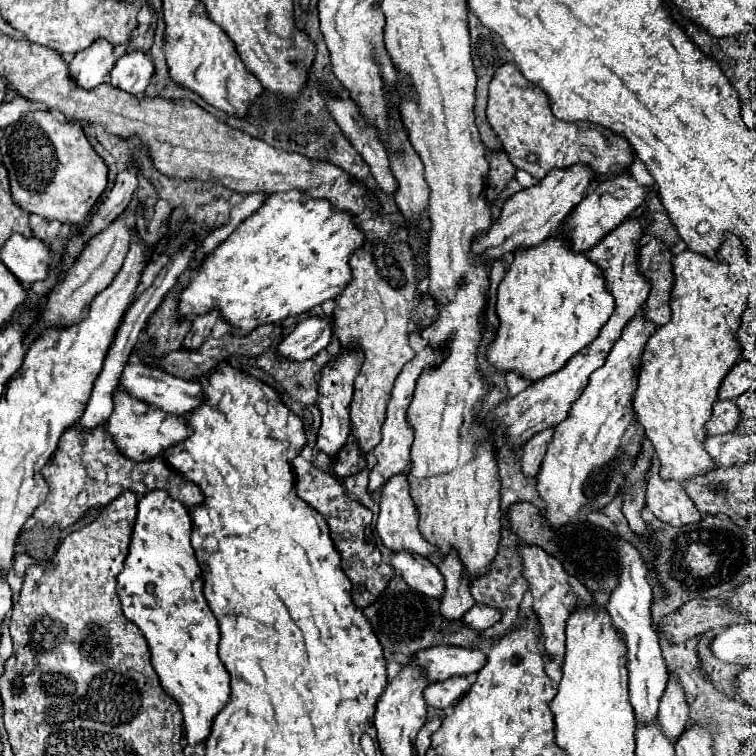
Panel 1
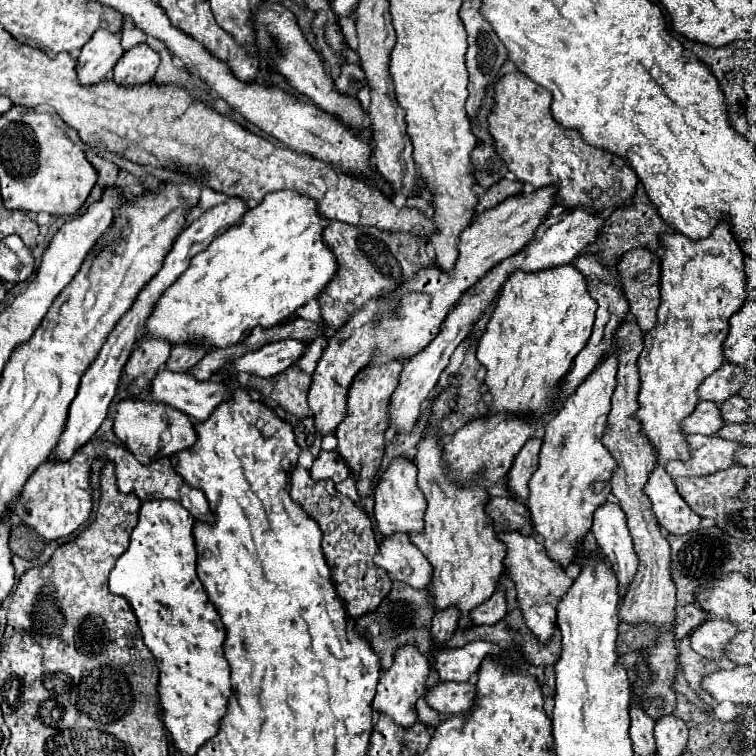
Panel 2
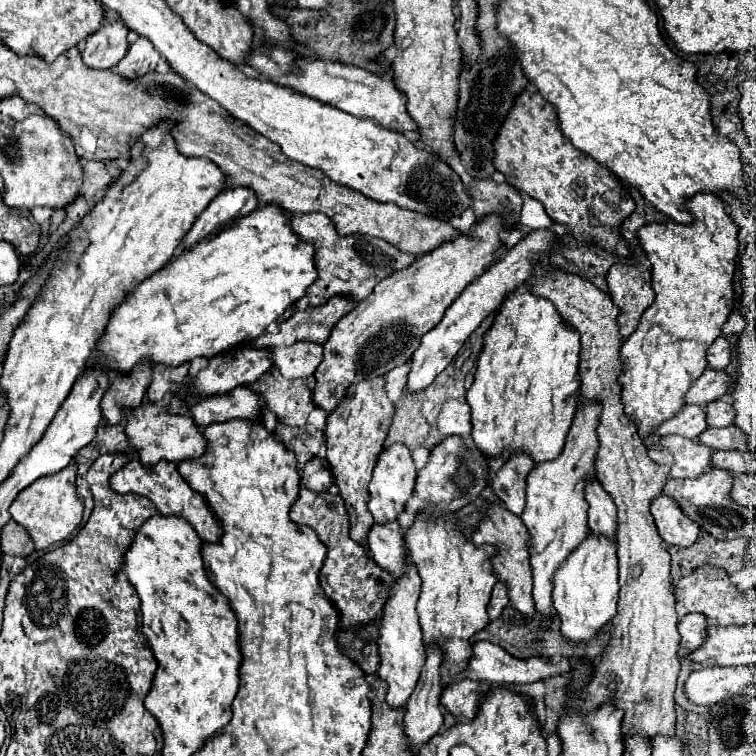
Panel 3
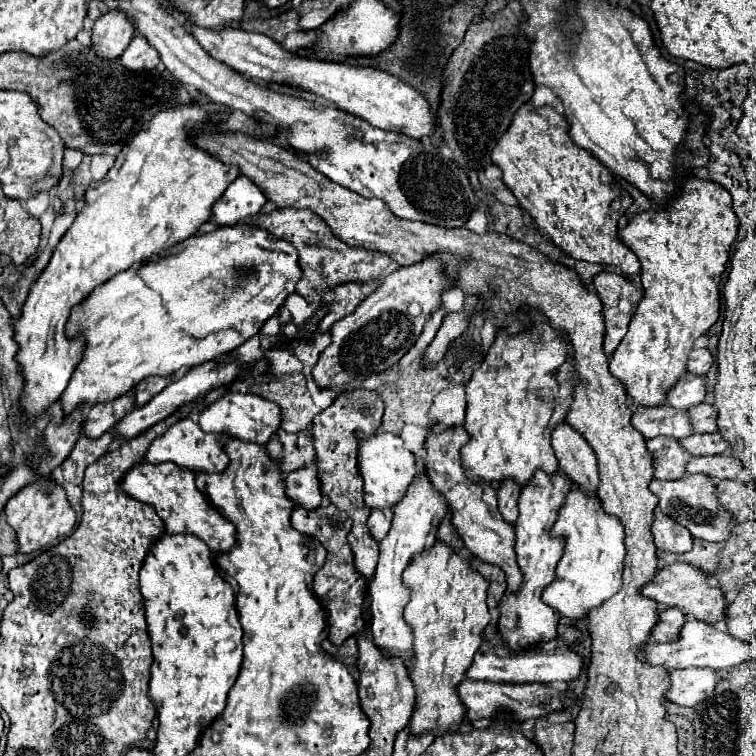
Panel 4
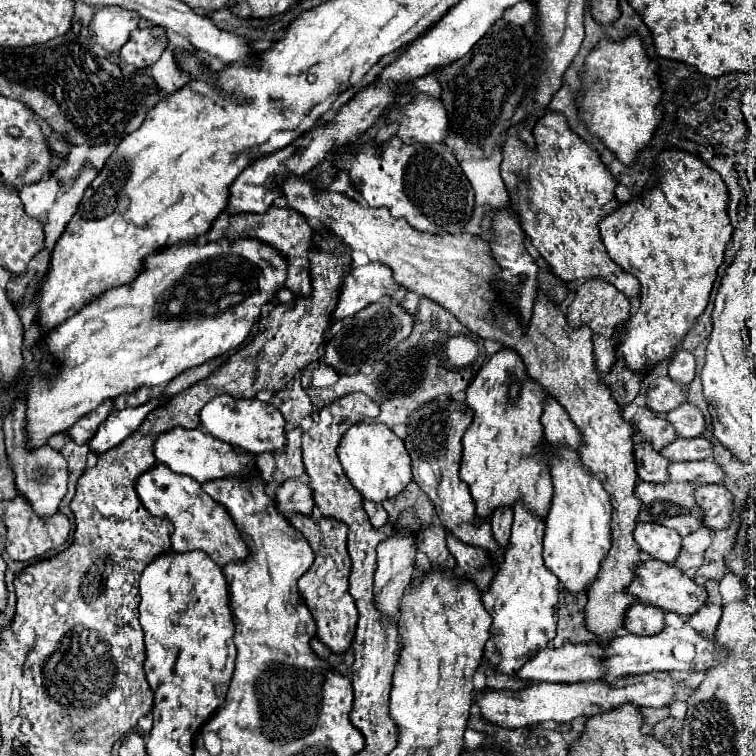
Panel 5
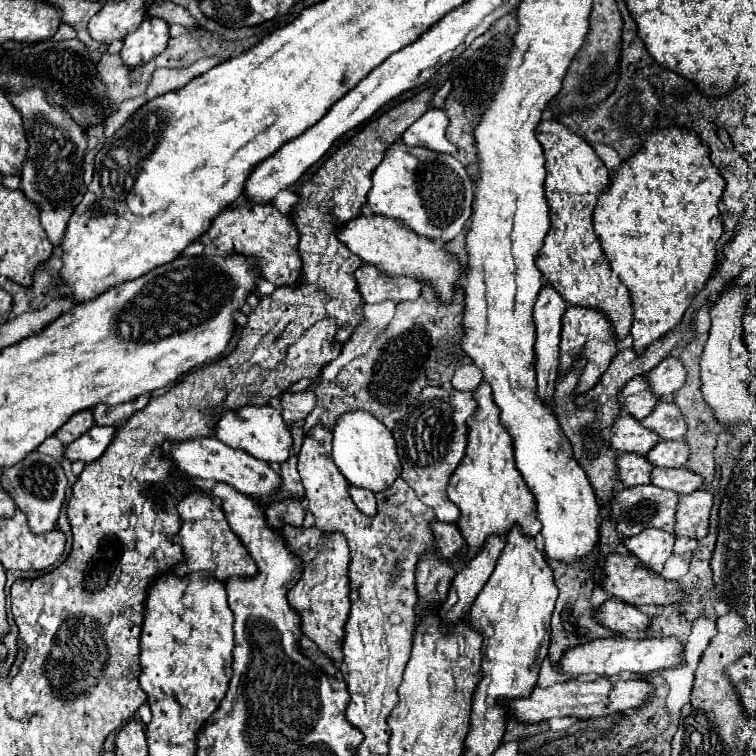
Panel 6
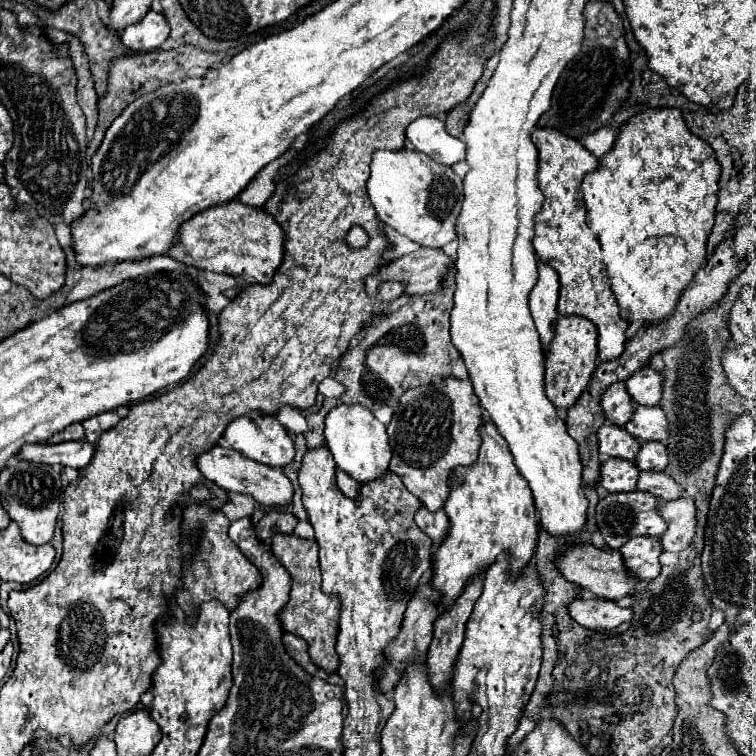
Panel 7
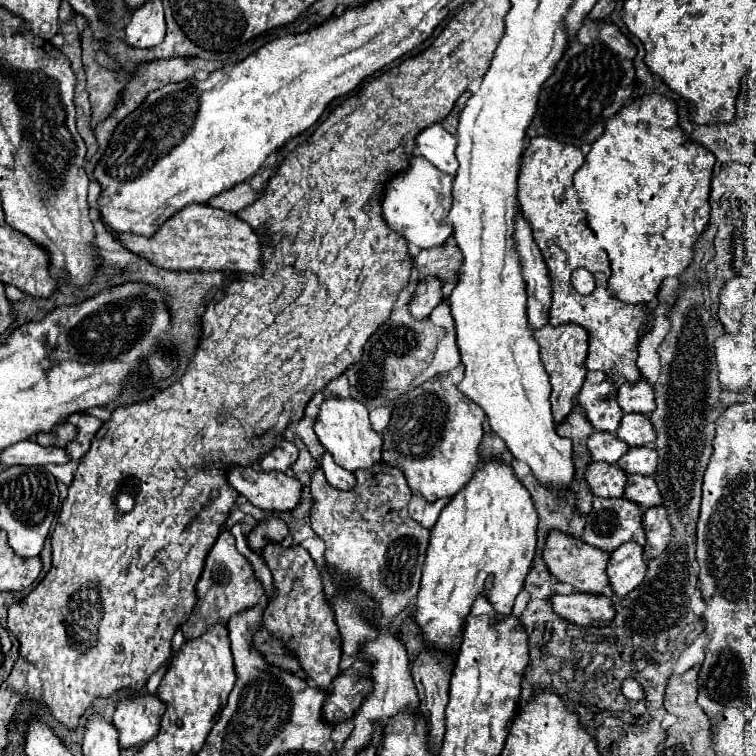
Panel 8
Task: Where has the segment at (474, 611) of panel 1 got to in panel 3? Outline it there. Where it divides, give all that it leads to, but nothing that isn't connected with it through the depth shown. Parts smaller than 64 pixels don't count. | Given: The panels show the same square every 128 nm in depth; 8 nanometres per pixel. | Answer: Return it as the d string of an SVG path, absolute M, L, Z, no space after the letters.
M496 498L496 504L500 504L500 508L492 508L492 512L488 512L488 516L482 520L480 528L472 536L472 542L476 546L494 544L500 550L498 556L494 556L494 572L496 572L498 580L502 580L502 582L498 582L492 590L492 600L488 604L488 616L490 616L490 620L496 620L502 614L502 610L506 608L508 596L510 596L512 606L520 614L536 616L538 610L536 610L534 598L532 598L532 566L530 566L530 546L528 546L530 534L528 534L528 528L524 526L524 522L516 514L508 512L498 498Z

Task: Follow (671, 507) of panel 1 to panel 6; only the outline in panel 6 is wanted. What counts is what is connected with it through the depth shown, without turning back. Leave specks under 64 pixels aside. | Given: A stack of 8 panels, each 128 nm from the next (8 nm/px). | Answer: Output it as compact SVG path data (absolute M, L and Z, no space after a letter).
M646 528L640 534L628 538L624 544L654 572L662 572L666 560L672 556L674 542L676 542L674 534L662 532L658 528Z

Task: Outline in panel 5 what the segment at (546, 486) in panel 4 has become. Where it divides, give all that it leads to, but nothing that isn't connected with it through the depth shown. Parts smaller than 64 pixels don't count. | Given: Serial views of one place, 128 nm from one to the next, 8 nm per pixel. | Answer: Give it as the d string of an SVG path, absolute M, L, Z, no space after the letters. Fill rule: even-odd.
M516 502L514 508L500 506L492 514L492 532L500 546L506 548L504 564L500 564L496 572L496 580L492 582L490 590L482 594L482 602L492 616L490 626L490 640L484 648L486 660L486 688L510 688L520 690L524 688L524 680L512 680L512 672L518 672L518 660L530 658L538 650L546 648L550 640L556 636L556 620L558 620L558 594L560 586L558 580L548 568L544 566L542 556L542 536L544 536L544 518L534 516L522 502ZM514 510L514 514L512 514ZM514 518L514 526L512 526ZM512 528L512 536L510 536ZM510 538L510 542L508 542Z

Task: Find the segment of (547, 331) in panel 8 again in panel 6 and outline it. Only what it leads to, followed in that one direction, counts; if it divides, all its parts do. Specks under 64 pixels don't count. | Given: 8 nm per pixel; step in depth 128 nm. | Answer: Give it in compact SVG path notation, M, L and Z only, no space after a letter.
M570 306L566 310L566 314L562 316L562 342L560 342L560 366L558 366L558 370L566 372L572 366L572 362L576 360L576 356L582 354L582 352L588 360L576 392L586 392L588 388L592 388L596 384L596 380L600 380L600 376L608 370L612 358L618 352L618 348L616 348L618 340L616 338L618 336L614 334L612 324L610 324L608 316L604 316L602 310L584 308L584 306Z

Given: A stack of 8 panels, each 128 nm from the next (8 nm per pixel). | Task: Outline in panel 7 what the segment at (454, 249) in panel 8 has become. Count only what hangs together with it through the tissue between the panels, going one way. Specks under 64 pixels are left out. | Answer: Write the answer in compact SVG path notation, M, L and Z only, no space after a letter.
M418 248L414 254L392 260L380 266L374 274L366 276L366 294L370 298L376 298L384 282L402 282L406 286L406 294L410 296L436 292L450 262L452 258L446 256L442 250Z

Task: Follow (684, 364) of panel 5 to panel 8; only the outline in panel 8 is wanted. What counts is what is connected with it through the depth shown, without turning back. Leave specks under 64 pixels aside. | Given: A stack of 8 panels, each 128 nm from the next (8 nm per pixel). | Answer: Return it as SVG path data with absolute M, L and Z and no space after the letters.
M640 378L638 382L626 382L618 388L618 404L620 408L630 414L630 412L640 412L640 414L650 414L654 412L654 388L646 378Z

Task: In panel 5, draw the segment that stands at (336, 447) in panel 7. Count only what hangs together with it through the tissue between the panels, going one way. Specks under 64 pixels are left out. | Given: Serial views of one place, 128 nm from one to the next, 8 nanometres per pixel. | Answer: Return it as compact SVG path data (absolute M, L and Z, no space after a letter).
M360 422L360 424L354 424L340 440L338 456L350 482L364 496L364 510L370 516L370 524L374 528L386 526L388 512L382 508L382 504L372 504L372 502L384 502L400 494L408 486L408 482L412 482L412 460L408 456L404 442L384 424Z

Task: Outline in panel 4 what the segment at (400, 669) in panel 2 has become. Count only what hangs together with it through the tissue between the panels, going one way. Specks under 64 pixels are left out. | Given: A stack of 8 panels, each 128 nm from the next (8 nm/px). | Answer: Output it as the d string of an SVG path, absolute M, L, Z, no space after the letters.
M420 470L420 478L412 482L412 486L406 490L406 496L394 508L392 528L380 544L380 560L374 578L368 586L370 614L372 614L372 622L370 622L372 640L386 658L400 658L406 668L410 668L414 660L414 644L412 644L414 632L412 626L404 620L404 606L408 604L412 590L402 582L402 572L406 570L408 560L416 556L416 552L422 552L424 548L436 542L436 532L446 512L448 512L446 498L434 488L428 474Z

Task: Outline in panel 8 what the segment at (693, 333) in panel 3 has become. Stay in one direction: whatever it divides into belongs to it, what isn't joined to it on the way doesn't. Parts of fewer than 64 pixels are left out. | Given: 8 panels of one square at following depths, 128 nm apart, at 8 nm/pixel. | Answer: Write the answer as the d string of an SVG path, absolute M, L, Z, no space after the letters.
M656 94L654 96L638 98L628 108L622 108L622 112L618 112L612 120L608 120L606 130L604 130L604 136L600 136L600 140L596 140L592 144L592 150L588 152L584 166L574 176L574 188L578 192L578 200L580 200L582 210L586 212L588 226L592 228L592 232L596 234L600 246L608 254L610 270L612 270L612 276L608 280L608 288L610 288L612 296L616 296L620 302L624 302L624 304L648 304L648 302L652 302L656 298L656 294L660 292L664 278L670 278L670 276L672 278L678 278L690 266L690 262L694 258L696 238L704 232L704 228L710 222L710 202L708 200L710 200L710 184L712 184L712 168L714 168L714 162L716 162L716 158L714 158L714 154L708 148L704 148L702 144L690 140L682 132L682 128L678 126L676 104L672 100L668 100L668 98L660 98Z

